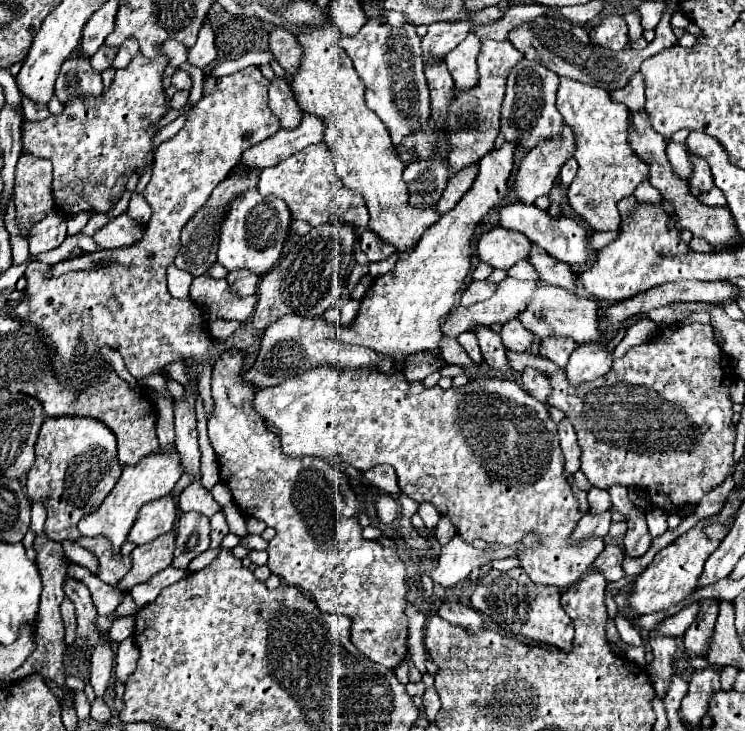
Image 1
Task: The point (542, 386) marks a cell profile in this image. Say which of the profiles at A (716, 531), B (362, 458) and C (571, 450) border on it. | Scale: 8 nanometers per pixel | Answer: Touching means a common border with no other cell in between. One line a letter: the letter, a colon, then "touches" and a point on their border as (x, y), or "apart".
A: apart
B: touches (532, 395)
C: apart

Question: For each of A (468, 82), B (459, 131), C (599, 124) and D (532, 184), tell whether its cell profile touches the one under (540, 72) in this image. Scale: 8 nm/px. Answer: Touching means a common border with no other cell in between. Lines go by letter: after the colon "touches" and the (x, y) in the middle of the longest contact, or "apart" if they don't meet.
A: apart
B: touches (505, 92)
C: touches (556, 105)
D: touches (548, 140)

